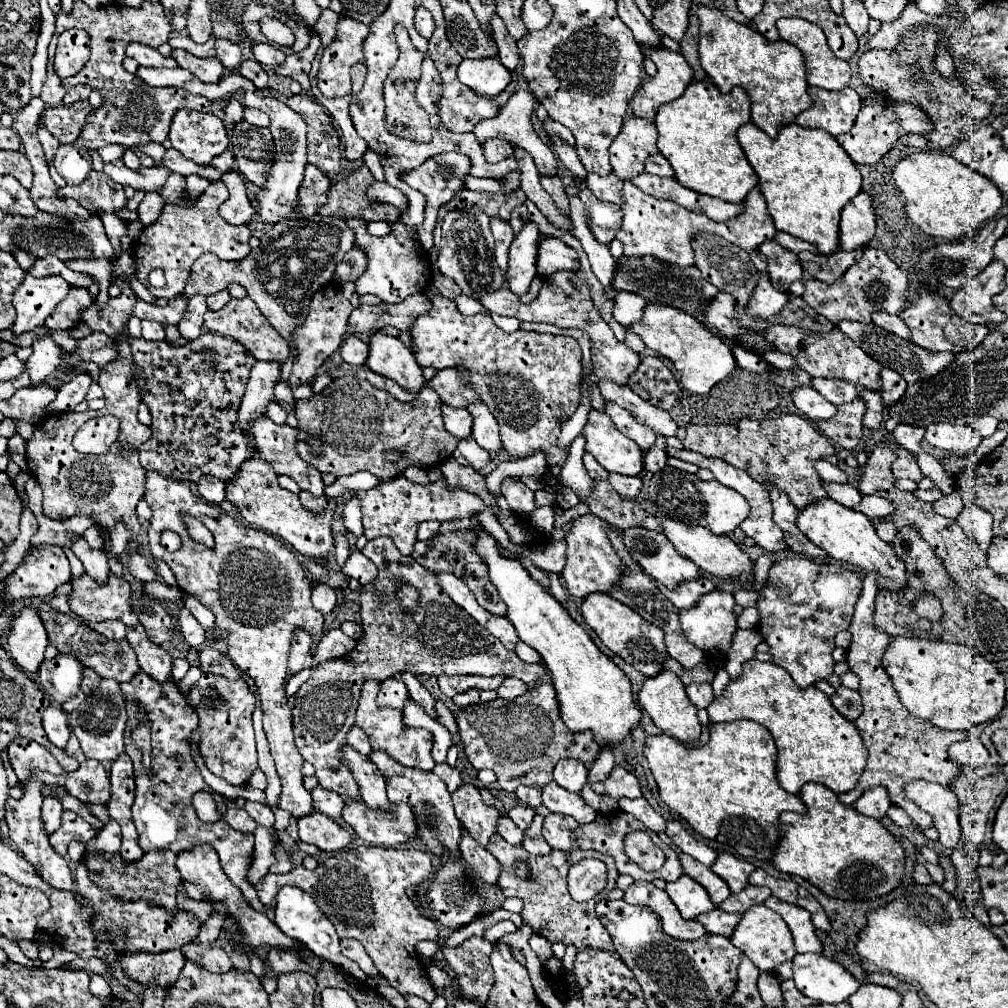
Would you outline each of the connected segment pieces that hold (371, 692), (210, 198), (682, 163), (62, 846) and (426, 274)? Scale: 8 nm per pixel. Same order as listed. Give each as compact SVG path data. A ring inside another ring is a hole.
M366 679L362 693L360 693L360 703L356 709L356 725L366 731L366 735L370 737L372 749L374 751L384 751L388 753L394 761L398 761L404 767L418 767L424 771L432 771L434 769L434 759L430 755L432 751L432 733L426 729L416 729L416 727L408 727L404 725L402 719L402 711L398 709L382 709L376 705L376 695L380 689L380 681L372 681Z
M172 173L166 185L162 187L160 195L166 199L166 207L162 209L162 215L146 225L132 247L134 261L136 261L136 277L140 283L146 283L150 293L154 297L176 297L184 291L186 279L190 275L190 267L194 259L198 259L202 253L216 253L222 259L228 261L240 261L250 253L250 235L252 231L248 225L230 225L218 215L218 207L226 201L226 185L222 181L212 183L206 193L196 201L194 207L184 207L178 203L180 195L184 193L184 177L178 173ZM150 269L162 269L166 275L166 287L164 289L152 289L148 285L148 273Z
M692 81L682 97L658 109L654 123L658 129L658 149L670 161L676 179L684 187L696 193L718 197L726 203L740 203L758 185L758 177L736 139L738 127L750 123L750 97L742 87L734 87L730 93L720 93L712 81Z
M64 811L62 813L62 825L60 829L56 829L52 835L50 835L50 845L54 847L54 851L62 857L66 857L68 853L68 845L72 841L78 841L78 843L88 843L92 841L94 837L98 835L98 831L86 823L80 815L72 813L72 811Z
M348 219L348 225L356 231L356 245L366 249L368 257L368 267L356 281L356 291L362 293L372 293L378 299L386 303L400 303L408 295L426 291L430 283L430 261L426 251L422 249L416 229L406 227L400 221L392 223L392 233L386 237L372 237L366 231L366 221L362 219Z

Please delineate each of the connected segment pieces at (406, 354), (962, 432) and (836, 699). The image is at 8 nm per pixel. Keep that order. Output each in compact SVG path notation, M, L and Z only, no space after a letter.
M372 331L368 337L370 353L366 365L380 375L386 375L400 383L404 389L418 393L424 385L422 369L414 361L414 353L392 335L382 331Z
M934 423L926 429L924 439L932 445L938 447L944 453L954 453L954 455L968 455L974 453L976 447L980 445L982 437L978 431L970 425L954 425L954 423Z
M840 685L836 689L836 693L830 697L832 705L836 707L836 711L840 711L846 719L854 721L860 713L862 713L862 699L860 693L854 689L848 689L844 685Z

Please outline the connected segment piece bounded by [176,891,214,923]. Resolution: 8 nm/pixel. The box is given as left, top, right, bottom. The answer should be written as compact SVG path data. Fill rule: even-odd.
M178 891L176 901L178 901L178 909L180 909L180 911L192 913L200 923L204 923L204 921L212 915L212 911L214 911L208 901L194 901L194 899L188 899L182 891Z

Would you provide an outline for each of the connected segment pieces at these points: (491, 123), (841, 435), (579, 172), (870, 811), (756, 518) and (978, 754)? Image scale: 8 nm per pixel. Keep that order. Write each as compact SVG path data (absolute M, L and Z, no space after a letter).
M524 87L524 89L516 91L516 93L508 99L508 103L500 109L500 113L498 113L496 117L484 119L484 121L476 123L474 135L478 137L480 143L484 143L484 141L490 139L490 137L498 137L498 139L506 139L506 141L510 141L512 145L518 145L518 147L526 149L526 151L532 155L532 159L534 159L540 175L554 175L554 167L558 165L558 161L556 161L552 149L550 149L550 147L538 137L538 133L534 131L534 123L532 123L534 105L538 105L538 99L534 97L534 93L532 93L528 87Z
M862 399L852 401L850 405L840 405L838 413L828 419L820 421L820 431L834 441L836 447L844 449L856 449L864 441L864 429L862 429L862 415L866 411L866 405Z
M554 137L554 151L556 151L556 155L560 157L560 163L562 163L562 165L564 165L564 167L574 175L574 177L586 179L588 171L584 169L582 161L578 159L578 155L576 155L576 149L574 149L574 147L570 147L566 141L562 141L562 139Z
M874 787L868 789L856 803L854 803L856 811L860 811L862 815L874 817L874 819L882 819L890 807L890 799L886 793L886 787Z
M666 447L666 453L668 453L670 457L680 459L680 461L686 461L686 463L692 463L692 465L710 469L710 471L714 473L714 479L716 479L716 481L720 481L722 485L728 485L730 489L738 491L738 493L750 503L750 515L746 517L746 521L742 521L740 529L742 529L748 537L752 537L752 539L754 539L762 549L766 549L766 551L776 553L776 551L784 551L784 549L786 549L784 535L782 535L780 527L772 521L772 505L770 505L770 497L768 497L768 491L764 489L764 485L756 483L744 469L738 469L738 467L734 467L734 465L730 465L730 463L726 463L726 461L718 461L718 459L714 459L714 457L710 459L710 457L702 457L702 455L698 455L698 453L690 453L690 451L686 451L686 449L674 449L674 447Z
M968 737L968 739L960 741L960 743L950 745L948 753L960 765L980 767L980 765L986 765L990 761L990 753L988 753L988 749L982 745L982 741L978 737Z

